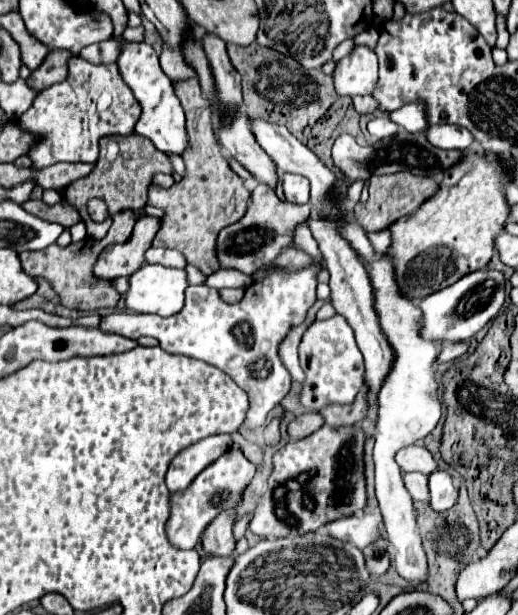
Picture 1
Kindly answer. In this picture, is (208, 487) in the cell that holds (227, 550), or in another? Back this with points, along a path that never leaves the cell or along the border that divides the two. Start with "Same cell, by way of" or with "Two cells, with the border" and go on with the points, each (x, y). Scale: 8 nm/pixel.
Two cells, with the border (202, 541), (202, 535), (206, 532), (206, 529), (213, 523), (213, 520), (216, 520), (216, 517), (220, 513), (223, 513), (228, 509), (235, 509)

